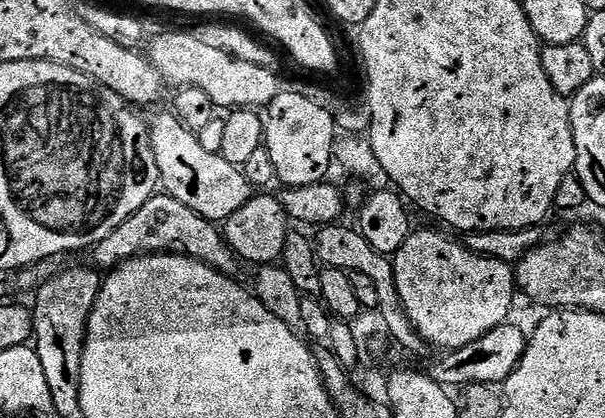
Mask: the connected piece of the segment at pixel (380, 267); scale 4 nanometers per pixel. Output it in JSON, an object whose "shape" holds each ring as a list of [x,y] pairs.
{"shape":[[[334,223],[316,230],[315,248],[318,262],[330,269],[343,269],[353,275],[362,273],[373,284],[373,289],[377,292],[377,301],[381,304],[381,321],[385,324],[383,326],[384,332],[394,342],[397,340],[409,353],[426,351],[426,341],[417,334],[416,327],[410,323],[409,317],[405,314],[405,309],[402,307],[401,300],[397,294],[397,286],[393,284],[392,260],[386,254],[375,251],[375,247],[371,247],[371,243],[367,243],[367,239],[363,239],[360,228],[353,226],[352,229],[351,226],[345,224]]]}

